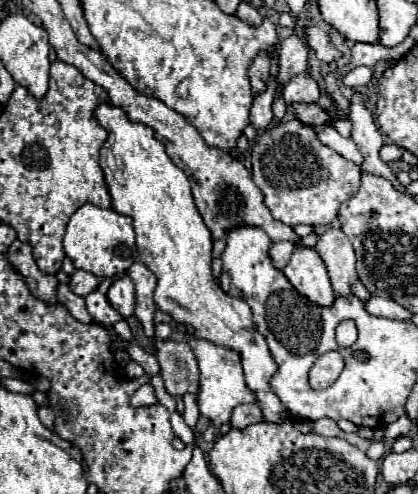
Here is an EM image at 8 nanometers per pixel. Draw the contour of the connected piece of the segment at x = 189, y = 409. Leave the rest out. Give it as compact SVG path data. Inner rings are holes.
M184 394L182 400L184 400L184 414L182 416L184 416L186 424L194 428L198 422L198 416L200 416L198 404L196 404L196 394Z

